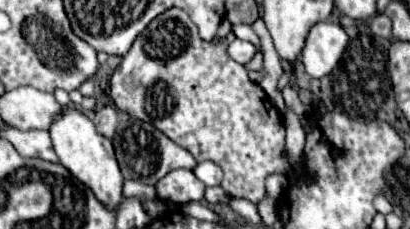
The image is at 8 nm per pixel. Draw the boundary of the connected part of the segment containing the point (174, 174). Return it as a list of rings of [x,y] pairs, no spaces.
[[[177,168],[155,184],[155,192],[159,200],[171,204],[187,204],[191,200],[203,200],[205,184],[199,182],[191,170]]]

